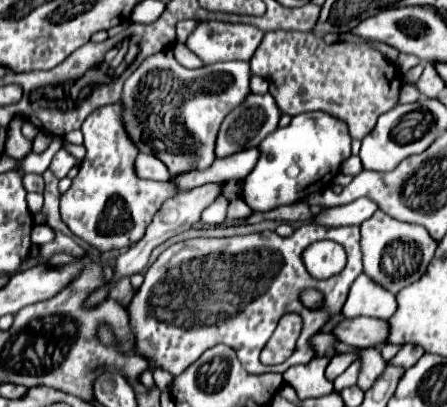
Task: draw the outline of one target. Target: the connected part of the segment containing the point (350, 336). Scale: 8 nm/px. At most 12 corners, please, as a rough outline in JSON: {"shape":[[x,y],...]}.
{"shape":[[342,319],[332,335],[352,347],[384,345],[386,321]]}

